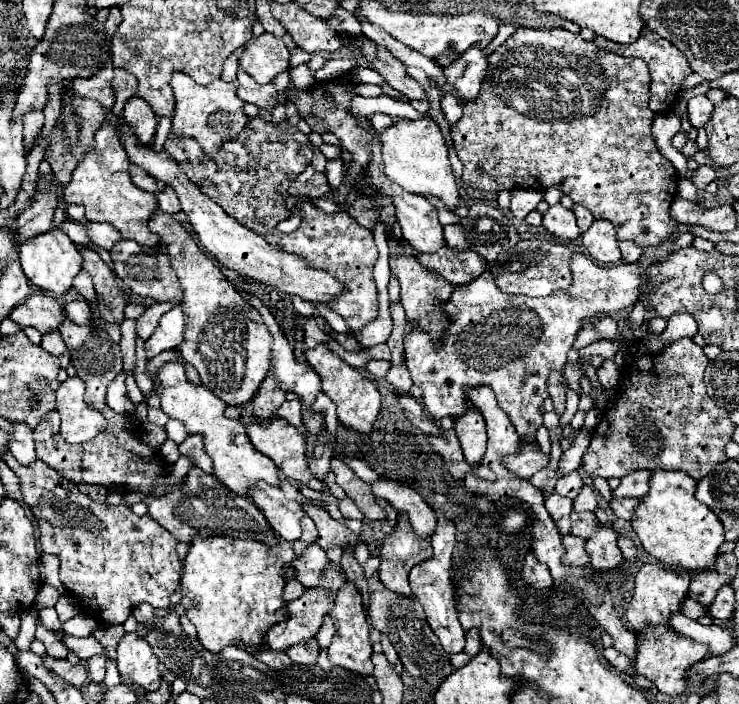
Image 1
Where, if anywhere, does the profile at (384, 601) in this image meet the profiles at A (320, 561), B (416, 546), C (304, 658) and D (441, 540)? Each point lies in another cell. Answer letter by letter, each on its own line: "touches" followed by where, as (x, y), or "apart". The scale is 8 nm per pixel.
A: apart
B: touches (385, 585)
C: apart
D: touches (430, 627)

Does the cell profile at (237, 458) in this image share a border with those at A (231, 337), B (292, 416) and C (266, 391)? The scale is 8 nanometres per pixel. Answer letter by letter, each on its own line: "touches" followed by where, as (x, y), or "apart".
A: touches (213, 393)
B: apart
C: touches (232, 418)

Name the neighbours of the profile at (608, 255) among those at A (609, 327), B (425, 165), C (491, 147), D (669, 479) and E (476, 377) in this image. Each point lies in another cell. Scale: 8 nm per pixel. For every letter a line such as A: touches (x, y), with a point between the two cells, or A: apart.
A: apart
B: apart
C: touches (612, 224)
D: apart
E: touches (608, 265)

